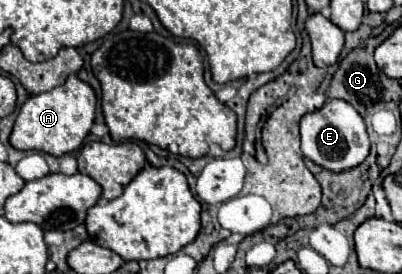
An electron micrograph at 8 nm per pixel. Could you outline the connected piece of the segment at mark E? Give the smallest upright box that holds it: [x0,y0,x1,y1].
[300,98,370,172]

